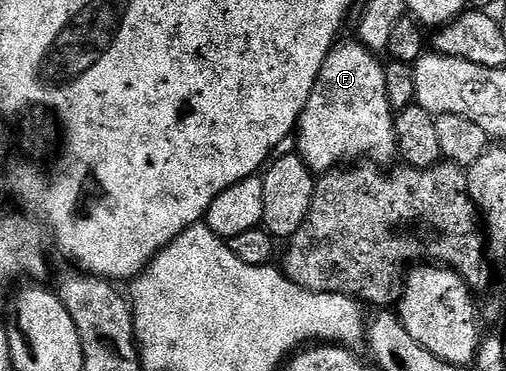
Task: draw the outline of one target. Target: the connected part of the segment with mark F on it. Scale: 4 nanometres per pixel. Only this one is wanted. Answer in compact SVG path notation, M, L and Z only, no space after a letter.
M357 40L338 43L324 60L295 132L298 155L315 174L324 174L345 161L363 157L374 158L379 164L394 159L395 108L389 98L387 74L378 60L376 53Z

